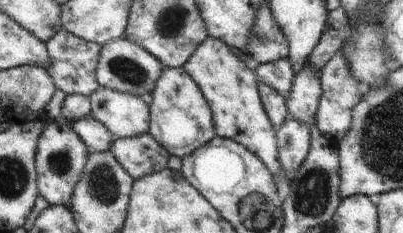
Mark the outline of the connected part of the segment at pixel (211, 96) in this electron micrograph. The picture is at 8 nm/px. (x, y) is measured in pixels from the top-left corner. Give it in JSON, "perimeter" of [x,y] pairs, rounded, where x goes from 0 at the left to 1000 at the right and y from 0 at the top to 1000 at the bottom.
{"perimeter":[[[514,159],[484,215],[481,236],[454,279],[454,292],[469,313],[469,326],[491,361],[491,373],[499,382],[499,395],[506,403],[506,416],[519,442],[521,468],[526,472],[526,511],[531,515],[531,562],[536,584],[548,584],[548,592],[581,601],[583,614],[598,614],[613,644],[620,644],[625,657],[633,657],[665,721],[665,734],[677,764],[682,768],[685,798],[690,803],[687,781],[715,781],[717,760],[705,742],[697,700],[690,691],[690,618],[685,614],[685,549],[672,532],[663,485],[658,481],[645,403],[640,382],[640,352],[635,318],[628,305],[625,288],[615,288],[615,270],[605,253],[596,253],[583,227],[573,223],[571,206],[543,167],[533,159]]]}

